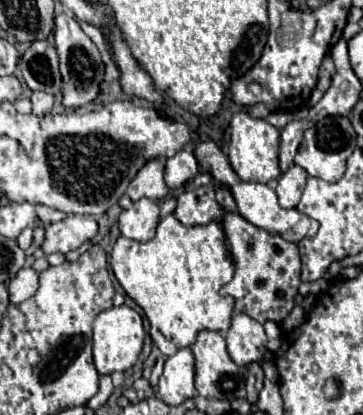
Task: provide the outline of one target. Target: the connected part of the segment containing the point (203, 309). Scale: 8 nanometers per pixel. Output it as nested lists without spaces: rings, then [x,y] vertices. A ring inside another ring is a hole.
[[[173,214],[157,226],[157,236],[149,242],[135,242],[125,236],[119,236],[111,252],[111,270],[123,290],[143,308],[151,324],[151,338],[165,356],[173,356],[179,348],[191,346],[201,330],[227,330],[231,326],[233,298],[221,296],[219,288],[233,278],[235,264],[225,246],[225,232],[219,220],[213,220],[205,226],[183,226]]]

